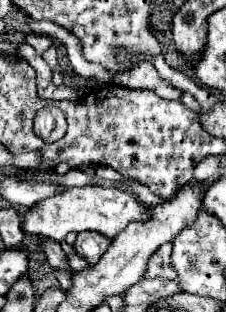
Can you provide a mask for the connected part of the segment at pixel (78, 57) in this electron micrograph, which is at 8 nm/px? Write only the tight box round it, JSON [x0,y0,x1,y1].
[26,17,111,85]

